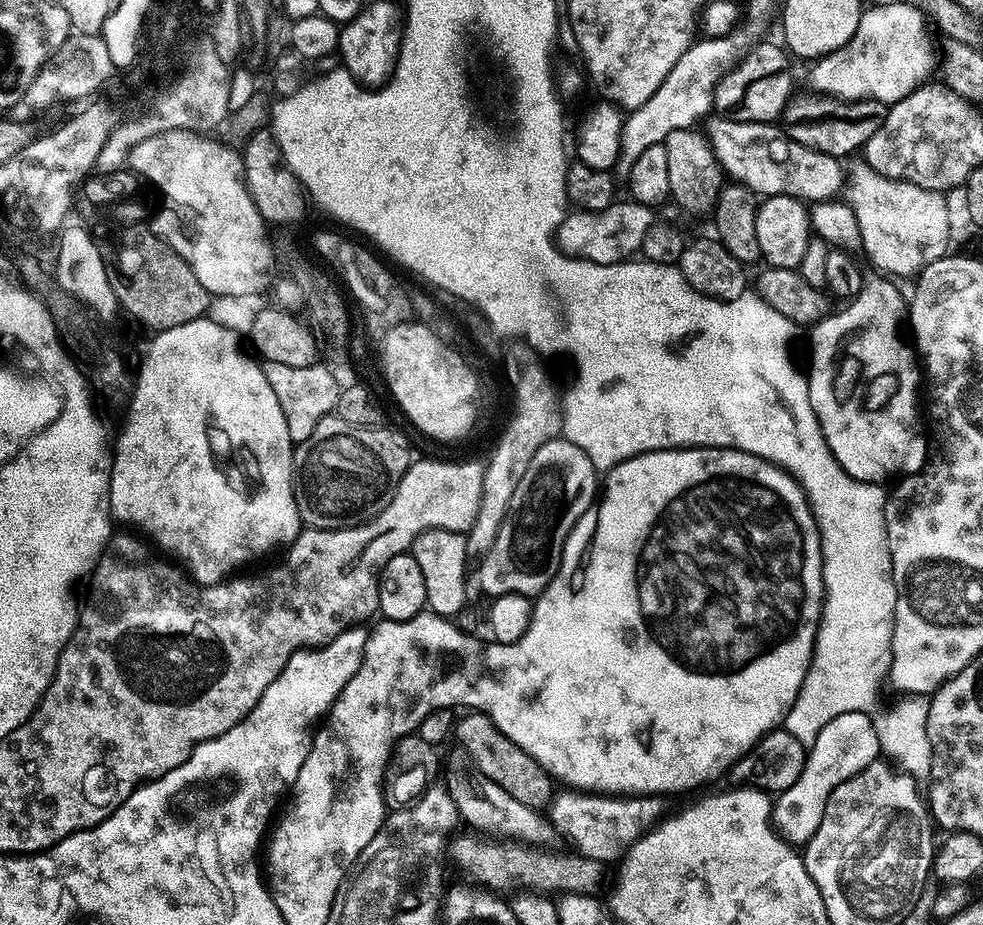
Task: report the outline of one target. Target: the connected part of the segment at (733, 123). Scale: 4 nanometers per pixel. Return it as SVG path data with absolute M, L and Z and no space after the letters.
M727 118L715 119L707 121L706 135L716 161L733 181L744 184L757 197L793 196L805 202L831 201L837 195L835 192L845 187L846 176L844 180L841 161L837 157L822 154L810 146L802 146L790 139L783 127L772 122L757 124Z

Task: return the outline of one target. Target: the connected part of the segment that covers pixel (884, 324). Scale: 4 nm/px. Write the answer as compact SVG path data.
M865 275L863 290L851 297L841 312L833 311L811 325L812 369L807 369L806 375L810 406L842 470L855 480L880 484L891 476L903 478L919 472L928 458L930 444L916 421L916 387L922 384L918 356L913 345L900 337L900 323L906 320L905 293L903 296L887 275L872 275L876 276Z

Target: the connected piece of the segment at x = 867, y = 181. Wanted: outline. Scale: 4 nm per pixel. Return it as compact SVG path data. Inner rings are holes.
M868 174L870 176L856 176L851 177L850 183L847 185L846 196L847 203L851 205L854 214L857 216L858 227L861 230L861 244L863 255L868 255L868 260L873 264L873 269L879 270L881 273L887 274L889 277L897 278L896 276L909 276L915 277L921 272L926 265L935 260L940 260L949 251L948 239L952 236L952 216L948 213L948 204L946 201L945 193L935 192L934 190L926 190L922 186L914 186L908 180L892 180L889 176Z

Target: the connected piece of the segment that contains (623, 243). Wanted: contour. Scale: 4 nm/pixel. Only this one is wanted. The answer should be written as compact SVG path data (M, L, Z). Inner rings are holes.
M613 202L606 210L597 212L569 211L554 235L560 251L595 264L618 264L635 257L643 249L646 234L652 229L653 209L646 204L620 203Z

